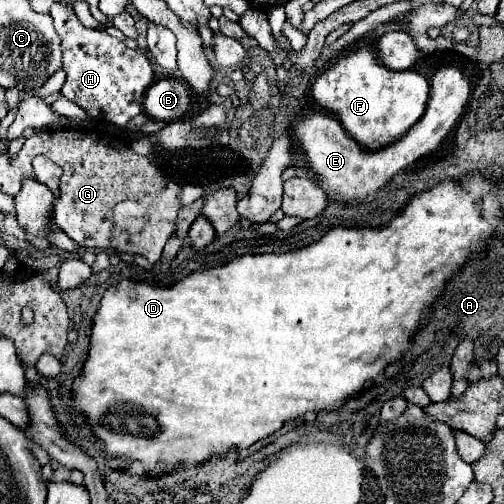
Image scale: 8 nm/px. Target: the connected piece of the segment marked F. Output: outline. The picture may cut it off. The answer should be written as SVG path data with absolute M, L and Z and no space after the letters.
M360 41L360 45L338 57L318 79L312 83L312 97L330 115L334 115L342 127L366 149L380 149L412 127L426 109L430 85L424 75L408 71L392 71L380 63L372 45Z

